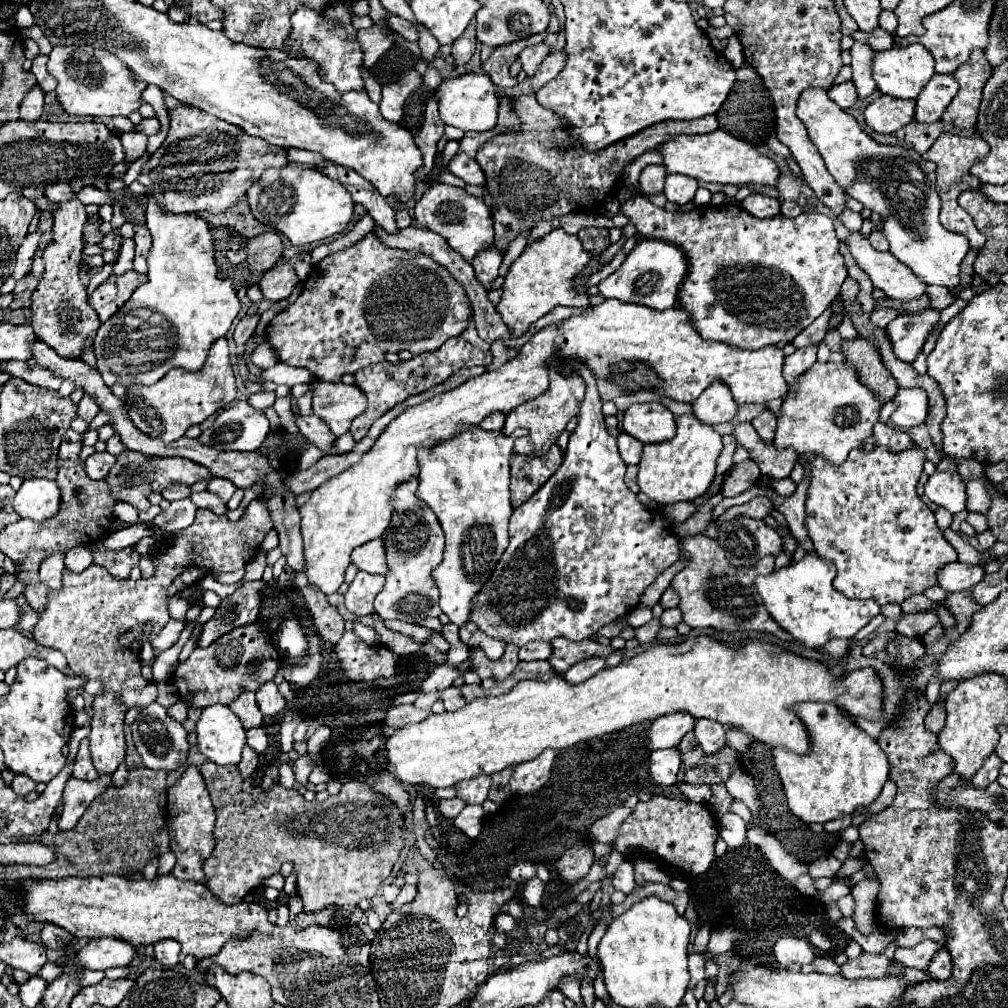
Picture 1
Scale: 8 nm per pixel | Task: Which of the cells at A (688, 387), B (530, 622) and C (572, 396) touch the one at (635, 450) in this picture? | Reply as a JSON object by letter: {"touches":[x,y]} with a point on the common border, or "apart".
{"A":"apart","B":{"touches":[619,453]},"C":"apart"}

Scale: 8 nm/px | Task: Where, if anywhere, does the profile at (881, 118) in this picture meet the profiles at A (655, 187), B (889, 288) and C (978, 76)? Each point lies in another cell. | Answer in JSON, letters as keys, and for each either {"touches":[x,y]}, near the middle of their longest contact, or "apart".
{"A":"apart","B":"apart","C":"apart"}

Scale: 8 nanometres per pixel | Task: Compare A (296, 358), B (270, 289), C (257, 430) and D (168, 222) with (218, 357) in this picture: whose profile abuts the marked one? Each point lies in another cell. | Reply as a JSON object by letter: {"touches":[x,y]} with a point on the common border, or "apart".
{"A":"apart","B":"apart","C":{"touches":[224,407]},"D":{"touches":[179,367]}}

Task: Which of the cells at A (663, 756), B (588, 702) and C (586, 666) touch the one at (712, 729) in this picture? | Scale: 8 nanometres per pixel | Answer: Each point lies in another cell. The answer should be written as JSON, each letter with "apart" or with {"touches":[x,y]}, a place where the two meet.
{"A":"apart","B":{"touches":[713,720]},"C":"apart"}

